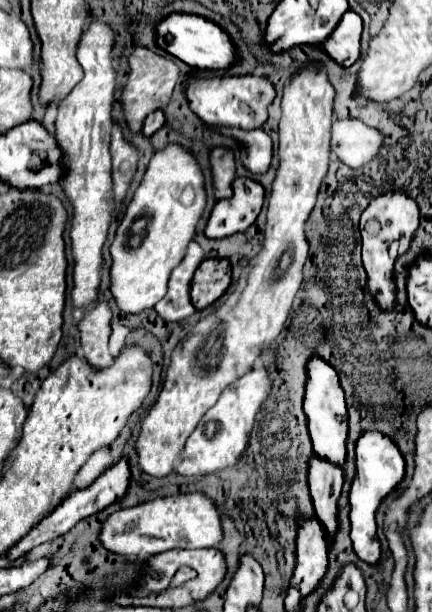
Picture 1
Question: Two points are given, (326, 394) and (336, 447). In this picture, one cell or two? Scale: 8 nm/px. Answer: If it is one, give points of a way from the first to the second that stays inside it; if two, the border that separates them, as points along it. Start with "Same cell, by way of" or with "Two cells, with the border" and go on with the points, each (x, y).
Same cell, by way of (327, 421)

